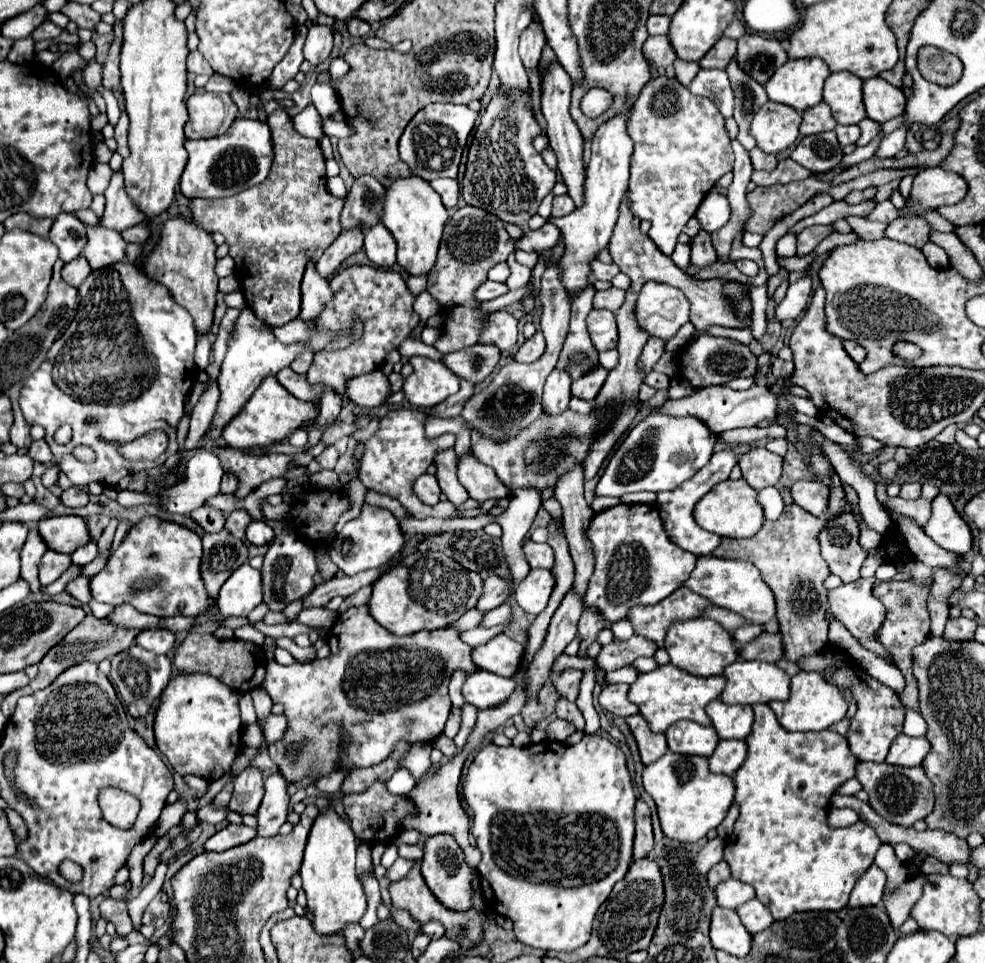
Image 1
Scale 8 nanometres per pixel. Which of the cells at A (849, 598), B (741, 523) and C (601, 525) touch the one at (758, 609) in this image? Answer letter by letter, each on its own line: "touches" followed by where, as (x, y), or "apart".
A: apart
B: apart
C: touches (691, 571)

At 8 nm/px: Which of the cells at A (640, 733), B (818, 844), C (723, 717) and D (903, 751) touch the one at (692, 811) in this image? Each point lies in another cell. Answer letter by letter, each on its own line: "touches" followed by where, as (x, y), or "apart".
A: touches (656, 759)
B: touches (735, 788)
C: apart
D: apart

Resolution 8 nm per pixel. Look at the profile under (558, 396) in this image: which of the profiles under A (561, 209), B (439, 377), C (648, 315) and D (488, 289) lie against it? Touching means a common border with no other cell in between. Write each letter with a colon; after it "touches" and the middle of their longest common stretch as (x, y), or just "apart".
A: apart
B: apart
C: apart
D: apart

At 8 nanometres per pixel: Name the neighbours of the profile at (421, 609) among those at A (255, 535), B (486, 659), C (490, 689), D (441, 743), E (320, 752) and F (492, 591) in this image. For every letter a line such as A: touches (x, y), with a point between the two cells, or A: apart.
A: apart
B: apart
C: apart
D: apart
E: touches (395, 633)
F: touches (481, 594)

